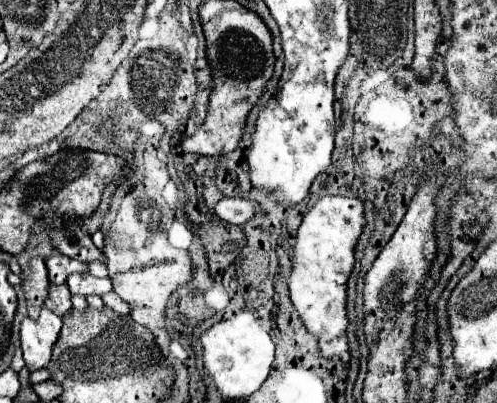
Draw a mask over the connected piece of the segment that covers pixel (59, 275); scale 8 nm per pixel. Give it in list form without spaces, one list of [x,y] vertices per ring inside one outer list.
[[[59,253],[45,257],[45,265],[47,265],[47,271],[49,271],[49,281],[55,283],[55,285],[65,283],[67,275],[71,275],[71,273],[85,273],[87,271],[85,263],[73,261],[73,259],[59,255]]]

